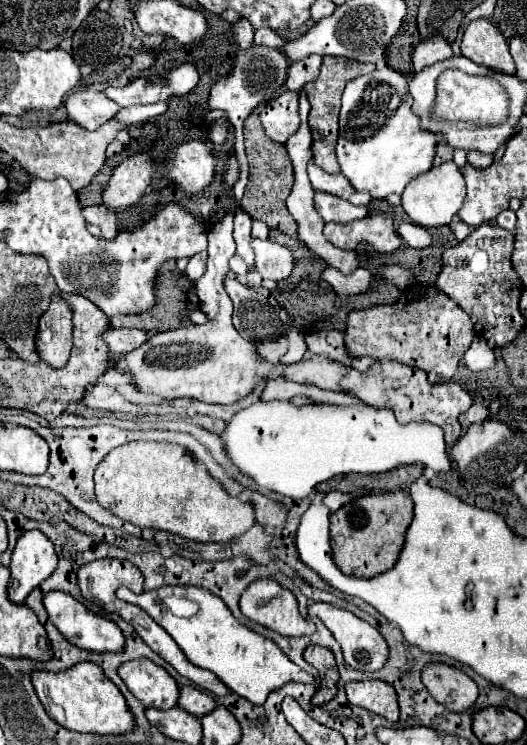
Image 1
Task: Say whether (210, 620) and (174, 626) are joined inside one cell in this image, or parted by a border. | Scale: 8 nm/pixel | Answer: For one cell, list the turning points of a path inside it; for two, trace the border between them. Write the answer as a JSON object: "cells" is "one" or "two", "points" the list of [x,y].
{"cells":"one","points":[[174,627]]}

